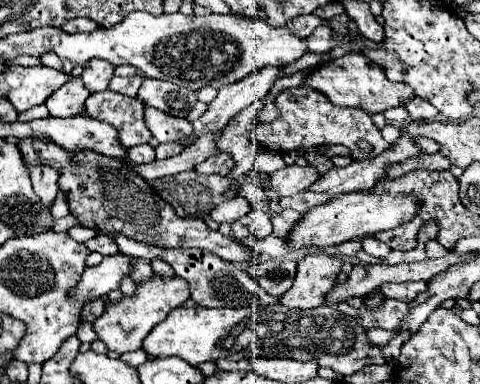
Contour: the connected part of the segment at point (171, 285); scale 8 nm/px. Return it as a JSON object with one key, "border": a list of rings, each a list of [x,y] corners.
{"border":[[[154,276],[154,280],[142,284],[136,288],[136,294],[130,298],[122,298],[120,302],[108,302],[106,310],[100,318],[94,320],[94,330],[98,332],[100,340],[108,346],[108,350],[114,350],[118,354],[132,352],[142,348],[142,340],[150,334],[150,330],[160,324],[170,310],[178,308],[184,300],[190,298],[188,282],[174,276],[174,278],[160,278]]]}

